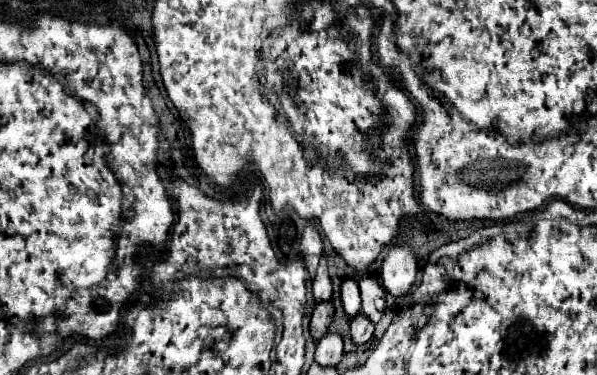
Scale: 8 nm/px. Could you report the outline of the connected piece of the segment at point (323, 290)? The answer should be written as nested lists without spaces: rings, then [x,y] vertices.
[[[321,258],[319,270],[317,270],[317,278],[313,282],[313,298],[315,302],[329,302],[331,300],[331,280],[327,274],[327,258]]]

